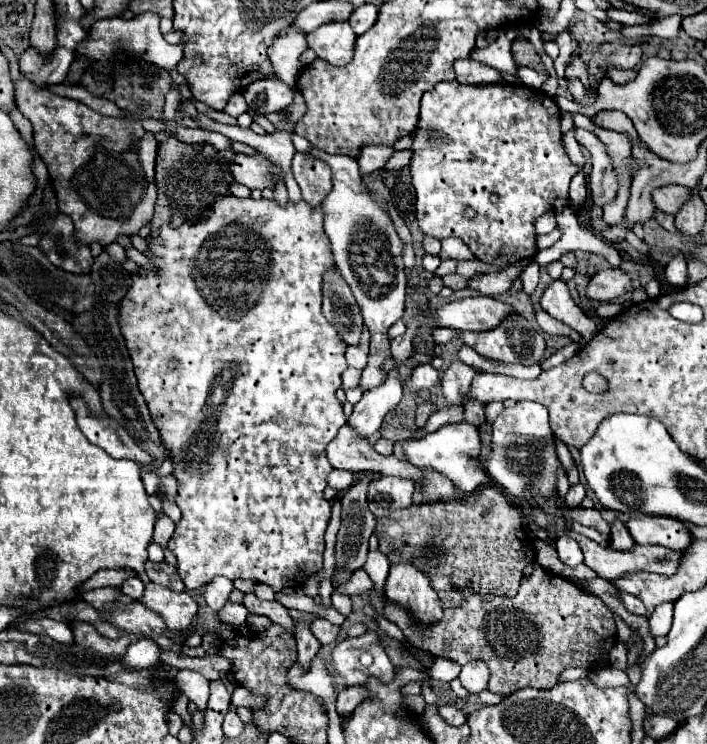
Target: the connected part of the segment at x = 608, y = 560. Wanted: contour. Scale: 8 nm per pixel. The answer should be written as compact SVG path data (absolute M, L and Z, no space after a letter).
M571 528L563 530L561 534L565 536L573 536L579 544L581 544L581 550L583 550L583 556L585 556L585 564L595 570L601 578L605 580L617 580L621 578L623 574L627 572L637 572L637 570L647 570L647 572L655 572L655 574L663 574L663 576L671 576L677 566L679 566L679 560L683 556L683 552L673 552L669 548L663 548L663 546L643 546L643 544L635 544L633 550L629 552L617 552L617 550L611 550L609 546L601 546L581 534L575 534Z

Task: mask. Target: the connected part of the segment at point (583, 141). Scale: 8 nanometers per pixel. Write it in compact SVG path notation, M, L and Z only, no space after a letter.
M575 130L575 138L581 146L591 152L592 170L588 178L588 188L594 204L603 208L613 202L619 190L619 178L611 164L605 144L589 130Z

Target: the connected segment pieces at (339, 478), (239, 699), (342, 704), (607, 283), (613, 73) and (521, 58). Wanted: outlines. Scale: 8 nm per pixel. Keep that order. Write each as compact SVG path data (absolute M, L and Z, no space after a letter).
M333 470L329 474L329 486L335 488L335 490L349 488L353 484L353 480L355 480L355 476L351 472L347 472L347 470Z
M237 686L235 692L231 694L231 704L233 706L247 706L247 708L261 708L265 704L265 698L245 690L243 686Z
M361 686L343 688L343 692L337 694L337 712L339 712L339 716L351 714L353 708L357 708L357 704L361 700L365 700L365 688L361 688Z
M599 270L587 286L587 296L597 302L611 302L631 290L631 278L623 270Z
M609 68L607 70L607 76L613 80L613 82L617 82L617 84L627 84L627 82L631 82L633 78L635 78L635 70L623 70L623 68Z
M515 40L513 42L513 58L515 58L517 66L529 66L541 74L545 72L541 56L535 52L531 42L527 42L527 40Z

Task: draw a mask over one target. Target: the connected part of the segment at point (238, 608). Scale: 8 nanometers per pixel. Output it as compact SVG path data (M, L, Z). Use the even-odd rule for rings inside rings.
M227 602L219 612L217 612L217 618L225 624L233 624L233 626L243 626L245 620L247 620L249 612L243 604L233 604L233 602Z

